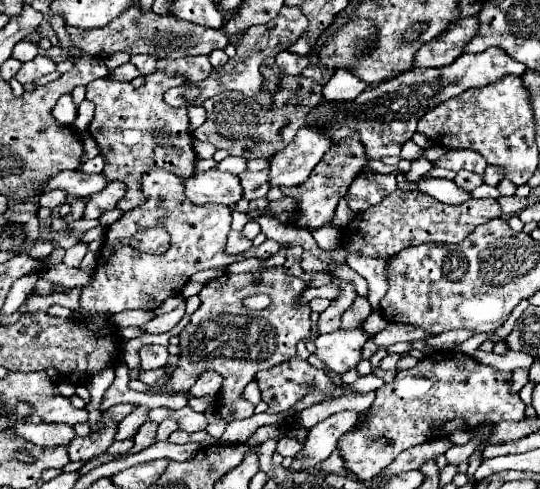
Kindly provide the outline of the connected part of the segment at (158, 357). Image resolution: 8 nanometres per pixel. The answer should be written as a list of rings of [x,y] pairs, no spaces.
[[[142,345],[138,355],[142,369],[158,369],[168,363],[168,349],[162,345]]]

